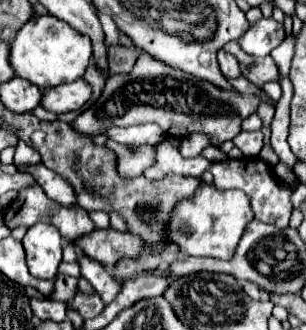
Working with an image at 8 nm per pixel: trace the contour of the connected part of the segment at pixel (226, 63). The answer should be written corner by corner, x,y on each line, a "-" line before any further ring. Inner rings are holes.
223,49
217,52
217,61
220,67
220,71
226,75
226,77
240,77
240,65
236,61
234,55
226,53

